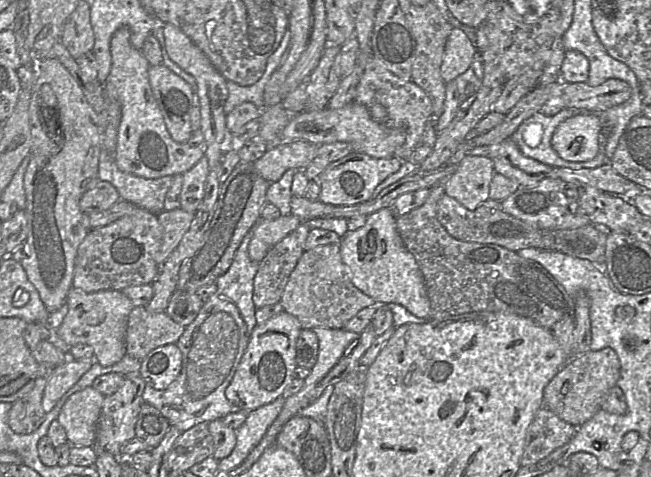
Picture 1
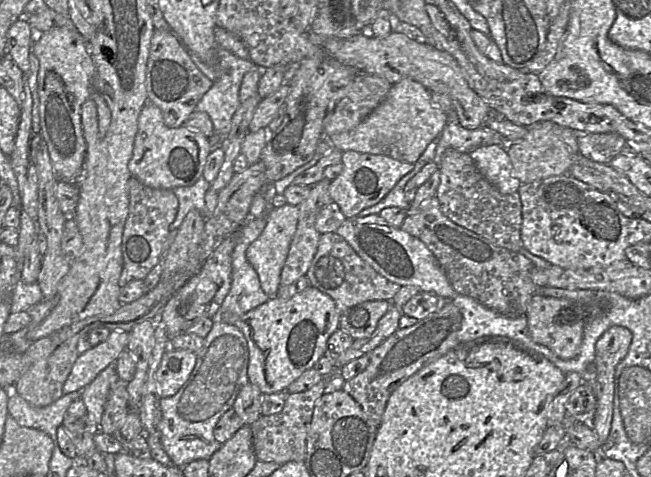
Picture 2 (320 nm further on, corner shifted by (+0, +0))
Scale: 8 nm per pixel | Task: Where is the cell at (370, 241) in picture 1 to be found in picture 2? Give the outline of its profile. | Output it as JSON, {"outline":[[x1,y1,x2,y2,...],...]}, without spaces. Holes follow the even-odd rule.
{"outline":[[378,214,347,218,336,233,376,272,389,281,403,286,415,286,421,292,433,292,451,300,457,295,434,254,418,238,386,222]]}

